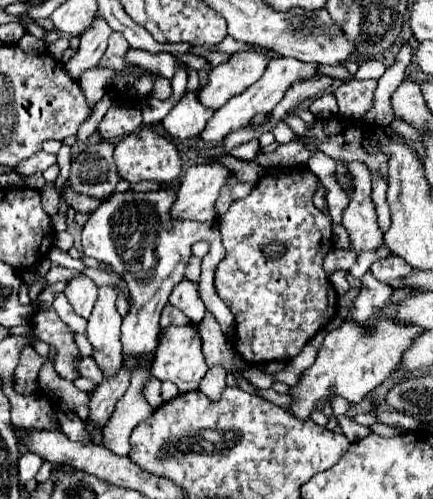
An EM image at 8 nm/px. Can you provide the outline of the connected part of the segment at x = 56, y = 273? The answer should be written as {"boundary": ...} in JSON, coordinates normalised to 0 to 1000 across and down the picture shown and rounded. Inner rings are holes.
{"boundary":[[[120,533],[106,551],[109,571],[120,571],[132,563],[164,561],[176,557],[180,549],[189,549],[185,541],[152,539],[141,533]]]}

